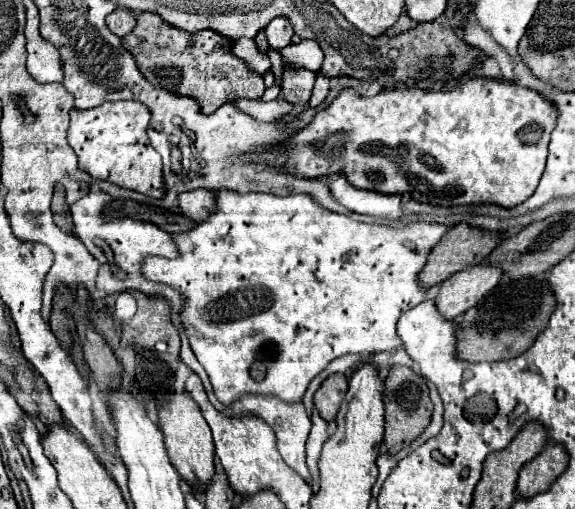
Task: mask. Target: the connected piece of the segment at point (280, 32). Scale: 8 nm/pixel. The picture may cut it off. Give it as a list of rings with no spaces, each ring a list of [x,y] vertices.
[[[286,16],[274,18],[274,20],[266,26],[266,36],[268,36],[268,44],[270,44],[270,48],[282,50],[284,46],[290,44],[290,38],[294,36],[292,22],[290,22]]]

